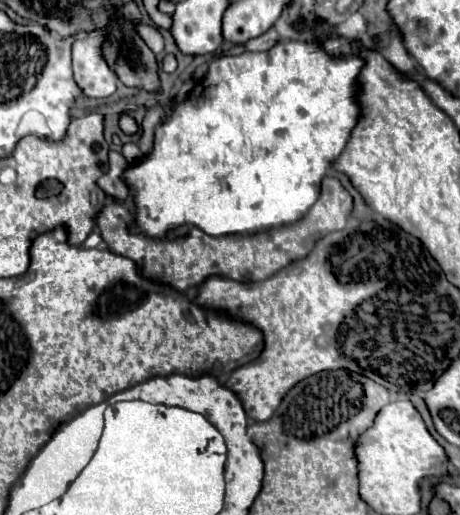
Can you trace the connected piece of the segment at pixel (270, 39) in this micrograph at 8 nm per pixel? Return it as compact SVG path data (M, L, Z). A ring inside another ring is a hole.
M272 27L272 29L266 31L264 35L260 35L260 37L256 37L256 39L250 39L244 47L246 47L248 51L268 51L268 49L272 49L278 41L280 41L280 35L278 35L278 31Z

